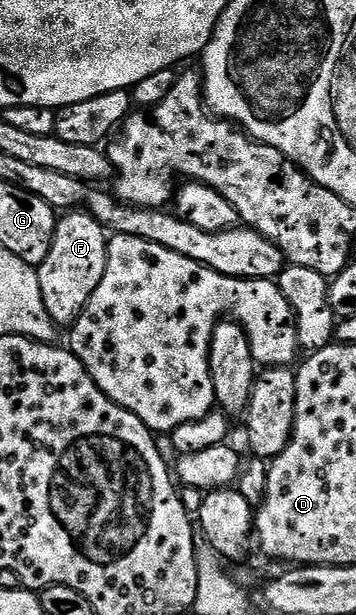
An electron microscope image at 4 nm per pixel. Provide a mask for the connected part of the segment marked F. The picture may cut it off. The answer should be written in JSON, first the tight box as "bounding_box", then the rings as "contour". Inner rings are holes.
{"bounding_box":[37,210,108,326],"contour":[[[71,210],[56,219],[49,254],[45,254],[45,262],[37,265],[41,302],[45,302],[45,310],[49,310],[49,318],[56,326],[75,324],[89,298],[93,298],[93,290],[101,286],[107,265],[108,239],[105,229],[85,210]]]}

